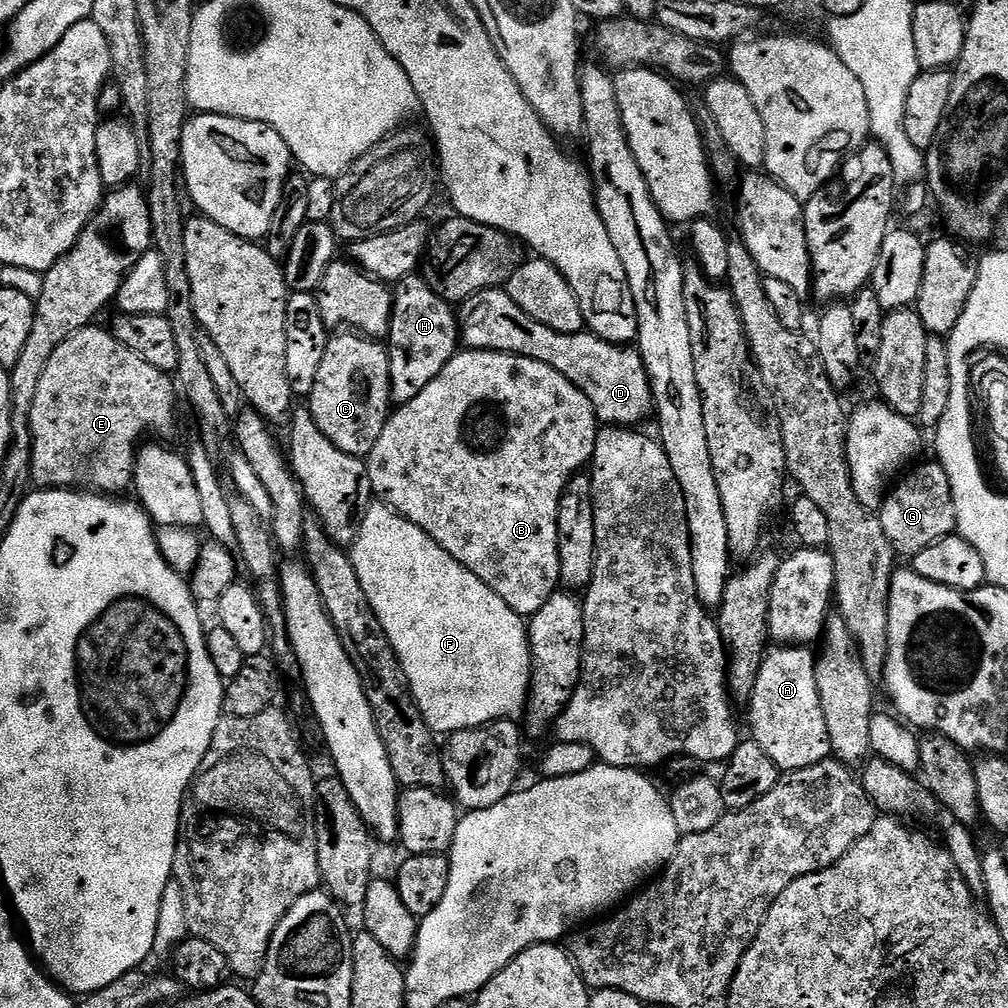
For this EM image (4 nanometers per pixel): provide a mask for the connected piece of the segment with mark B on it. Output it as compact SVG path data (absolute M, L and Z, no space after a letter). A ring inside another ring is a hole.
M460 350L442 370L442 374L438 374L438 378L434 378L434 382L430 382L430 386L422 390L422 394L418 394L418 398L399 405L389 415L382 435L379 436L378 442L374 442L374 450L370 450L366 457L372 495L379 503L388 505L434 537L460 565L470 569L483 584L490 586L490 590L501 596L520 616L531 618L538 610L542 610L542 606L546 606L546 602L560 584L558 514L562 494L573 476L589 467L594 454L597 431L596 407L592 405L590 398L586 398L586 394L582 394L582 390L578 390L578 386L574 386L574 382L558 374L554 366L538 362L534 358L505 352Z

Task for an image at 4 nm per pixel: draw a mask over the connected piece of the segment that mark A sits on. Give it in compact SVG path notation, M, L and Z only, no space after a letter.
M808 646L769 647L750 701L750 707L752 707L751 739L758 741L762 750L766 750L766 754L770 754L770 758L784 772L814 766L833 755L831 736L827 730L826 714L818 688L818 674L816 673L818 656L815 651L812 653L812 650Z

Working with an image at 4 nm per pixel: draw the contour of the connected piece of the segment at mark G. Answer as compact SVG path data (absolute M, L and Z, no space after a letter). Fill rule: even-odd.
M940 463L919 464L903 477L908 484L900 480L904 488L897 483L887 495L892 499L892 504L886 504L888 516L892 516L892 520L880 520L882 530L886 530L886 538L890 538L892 547L899 555L906 555L906 558L917 556L922 550L926 550L926 546L957 531L956 503L946 470Z

